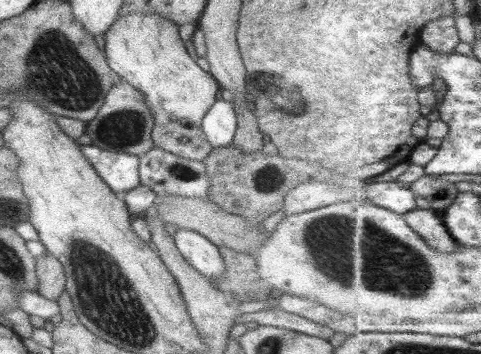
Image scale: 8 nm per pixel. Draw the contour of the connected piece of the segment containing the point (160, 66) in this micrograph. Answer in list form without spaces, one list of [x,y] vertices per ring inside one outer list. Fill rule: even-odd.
[[[150,10],[131,12],[125,16],[117,17],[115,22],[112,22],[104,32],[104,42],[104,56],[111,71],[115,72],[121,81],[139,91],[145,99],[147,109],[151,110],[153,128],[150,137],[153,147],[161,148],[189,160],[202,161],[209,154],[212,146],[201,131],[201,122],[215,101],[217,91],[221,89],[215,80],[207,72],[203,72],[193,58],[189,57],[178,35],[178,26]]]

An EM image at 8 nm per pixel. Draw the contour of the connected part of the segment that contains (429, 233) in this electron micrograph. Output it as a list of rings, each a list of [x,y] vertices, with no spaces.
[[[433,208],[413,209],[406,212],[404,217],[409,226],[437,250],[444,253],[452,253],[456,250],[456,240],[449,232],[447,225],[443,224],[444,219],[439,218]]]

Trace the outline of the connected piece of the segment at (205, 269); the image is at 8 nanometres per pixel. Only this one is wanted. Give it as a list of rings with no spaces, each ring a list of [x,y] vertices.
[[[176,229],[172,236],[174,245],[181,253],[181,256],[197,268],[199,274],[207,278],[218,278],[225,272],[221,253],[210,240],[197,232],[190,230]]]

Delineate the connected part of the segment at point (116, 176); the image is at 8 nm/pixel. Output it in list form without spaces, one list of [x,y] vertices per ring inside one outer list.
[[[79,145],[79,152],[113,192],[127,192],[140,186],[139,157],[126,152],[107,151],[93,145]]]

